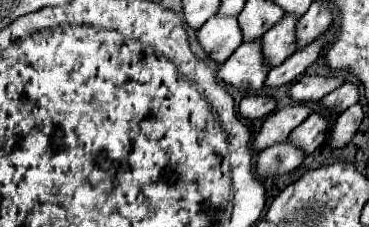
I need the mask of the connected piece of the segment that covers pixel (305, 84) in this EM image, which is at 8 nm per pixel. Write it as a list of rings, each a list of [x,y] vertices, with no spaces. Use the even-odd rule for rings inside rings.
[[[336,73],[336,75],[304,75],[300,77],[292,89],[290,95],[298,101],[298,103],[310,103],[310,101],[320,101],[322,97],[326,97],[330,91],[338,89],[344,83],[344,75]]]

